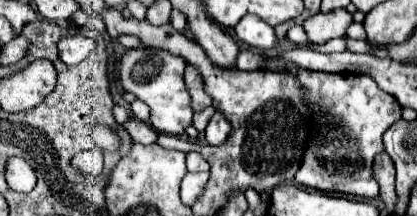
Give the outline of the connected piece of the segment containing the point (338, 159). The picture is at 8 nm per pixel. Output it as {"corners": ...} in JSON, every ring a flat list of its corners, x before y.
{"corners":[[269,65,269,69,293,73,305,87,315,113,317,135,309,141,295,183,325,193,343,193,365,199,377,197,379,185,371,175,371,165,373,157,385,149,381,145,385,129,401,119,401,105,397,99,379,89,369,75,289,69,289,65]]}

